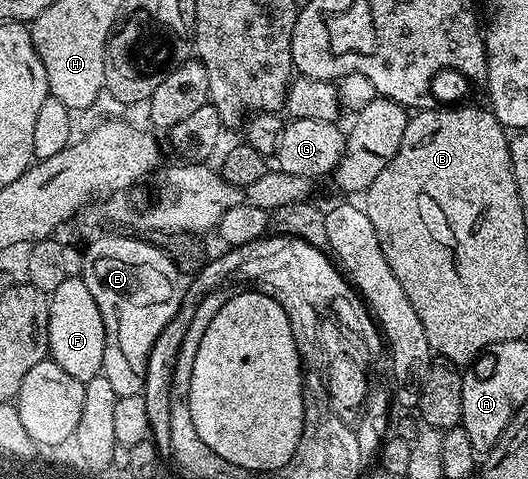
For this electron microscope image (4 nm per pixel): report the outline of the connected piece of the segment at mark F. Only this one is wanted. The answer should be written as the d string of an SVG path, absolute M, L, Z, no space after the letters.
M71 275L55 287L49 299L49 357L67 375L74 379L89 381L98 376L103 367L103 351L105 350L105 328L103 315L95 303L91 291L87 291L87 283L83 283L80 276Z

